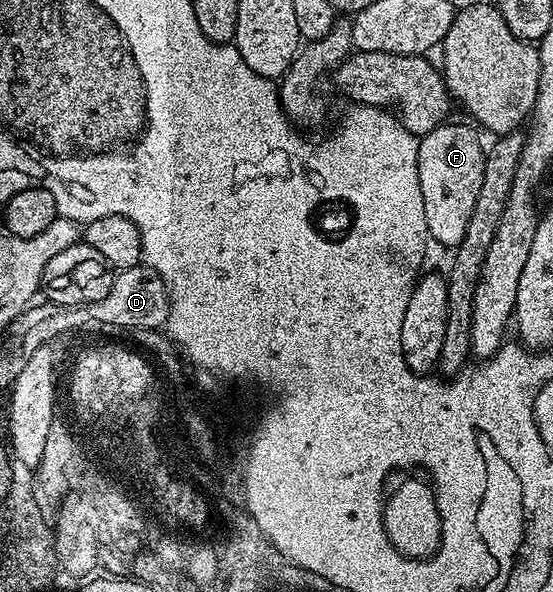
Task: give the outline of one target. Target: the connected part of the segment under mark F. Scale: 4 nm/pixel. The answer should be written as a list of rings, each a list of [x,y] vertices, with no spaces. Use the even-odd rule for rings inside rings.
[[[444,121],[437,129],[419,139],[419,164],[417,173],[421,177],[421,197],[425,201],[425,225],[427,234],[443,247],[454,249],[469,229],[469,217],[473,217],[473,205],[477,205],[477,193],[481,193],[481,181],[485,181],[485,143],[479,140],[480,132],[470,122],[451,123]]]

